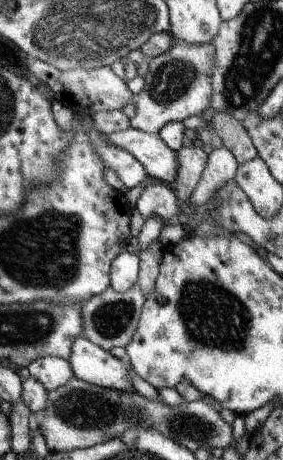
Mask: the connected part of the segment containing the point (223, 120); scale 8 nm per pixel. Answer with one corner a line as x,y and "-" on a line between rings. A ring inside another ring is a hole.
215,111
208,125
211,126
215,136
221,140
223,147
227,148
230,155
235,158
237,165
245,164
257,156
257,150
249,140
244,127
229,114

